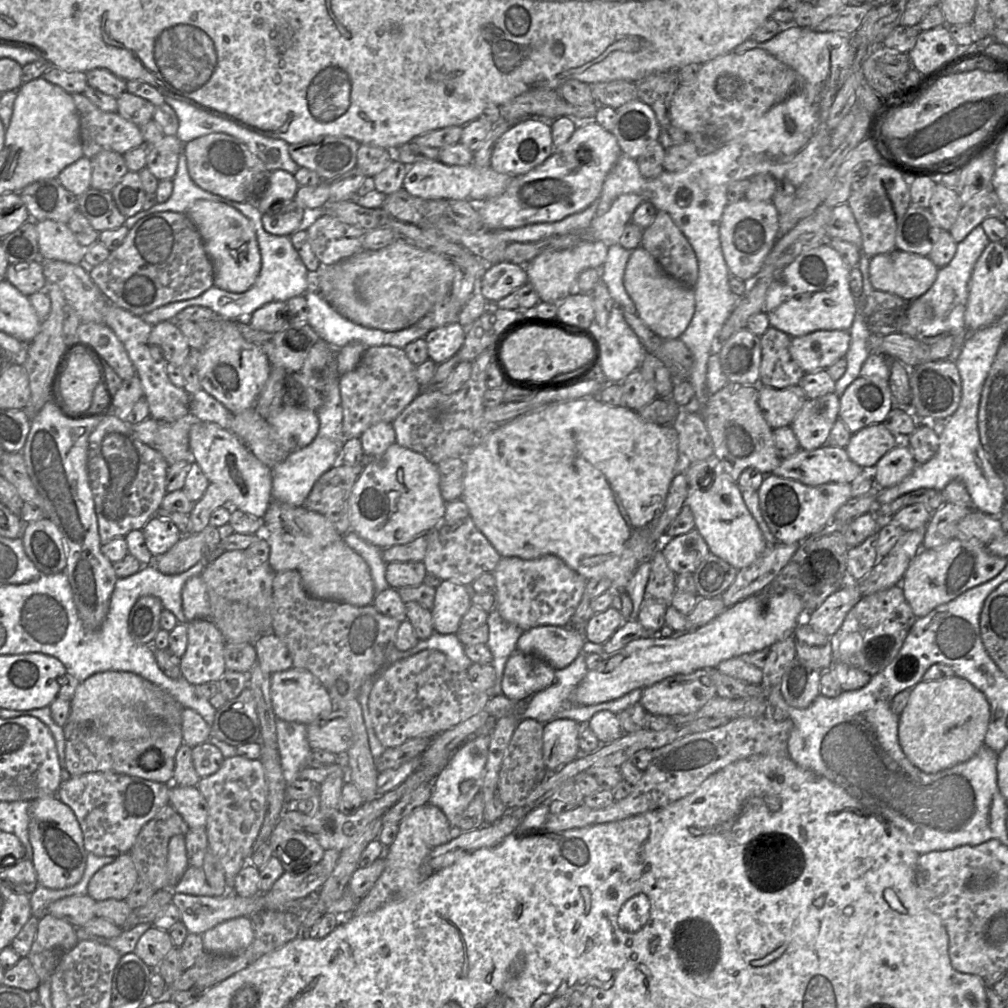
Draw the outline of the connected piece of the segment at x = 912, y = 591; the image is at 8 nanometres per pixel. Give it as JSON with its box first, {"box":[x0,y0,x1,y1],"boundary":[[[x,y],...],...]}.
{"box":[901,538,1007,618],"boundary":[[[953,538],[937,548],[922,548],[915,555],[903,575],[901,588],[916,618],[993,579],[1005,568],[1007,558],[989,554],[986,546]]]}

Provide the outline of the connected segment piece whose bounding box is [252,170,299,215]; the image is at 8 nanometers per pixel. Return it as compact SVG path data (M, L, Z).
M273 170L269 173L266 189L252 202L263 215L277 200L292 200L298 188L293 174L284 170Z

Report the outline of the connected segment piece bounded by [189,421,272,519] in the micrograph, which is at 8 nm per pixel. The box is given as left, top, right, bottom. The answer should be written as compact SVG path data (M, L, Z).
M196 421L190 427L189 447L193 461L223 492L231 508L262 519L272 500L272 469L262 463L248 446L229 429L216 423Z

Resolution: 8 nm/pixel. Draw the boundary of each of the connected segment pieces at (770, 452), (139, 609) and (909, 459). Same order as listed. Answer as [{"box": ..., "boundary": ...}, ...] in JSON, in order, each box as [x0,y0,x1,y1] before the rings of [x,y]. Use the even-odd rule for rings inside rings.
[{"box":[700,382,782,482],"boundary":[[[728,382],[721,390],[709,396],[700,414],[713,443],[713,455],[720,460],[725,473],[733,481],[737,482],[746,468],[755,468],[766,476],[780,465],[782,459],[776,453],[773,429],[765,421],[758,405],[758,386]]]},{"box":[128,596,163,644],"boundary":[[[143,596],[136,601],[128,617],[128,632],[134,642],[152,644],[161,629],[160,617],[163,609],[161,600],[155,596]]]},{"box":[872,443,915,489],"boundary":[[[899,443],[887,452],[872,469],[877,489],[886,489],[900,483],[914,470],[915,462],[909,446]]]}]

